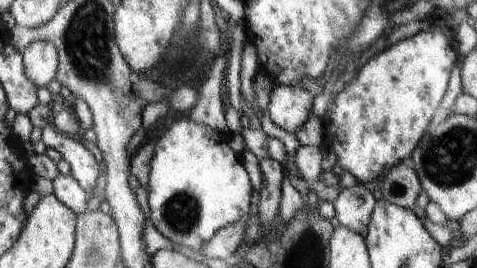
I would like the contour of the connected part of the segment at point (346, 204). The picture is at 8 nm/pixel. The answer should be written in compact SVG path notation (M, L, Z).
M364 184L344 188L333 203L335 217L342 226L360 234L369 224L377 200L377 193L370 192Z

